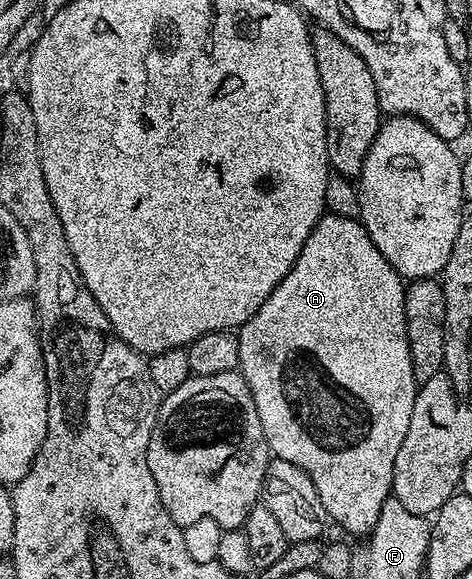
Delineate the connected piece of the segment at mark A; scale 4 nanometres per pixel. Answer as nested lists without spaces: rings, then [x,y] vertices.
[[[326,213],[317,222],[315,229],[311,229],[311,237],[307,237],[307,241],[295,261],[295,265],[287,273],[287,277],[283,277],[283,281],[275,287],[271,293],[271,297],[267,297],[267,301],[263,301],[263,305],[259,305],[257,312],[237,331],[237,340],[239,341],[239,370],[251,389],[251,397],[255,401],[255,409],[259,413],[259,425],[263,425],[263,437],[267,441],[270,452],[278,459],[291,461],[291,465],[303,469],[303,473],[307,473],[307,477],[311,477],[311,485],[315,485],[315,489],[319,492],[319,501],[323,501],[323,509],[327,509],[330,520],[334,524],[338,523],[349,535],[362,535],[362,537],[365,537],[375,529],[380,510],[383,509],[384,503],[391,497],[395,457],[399,457],[399,445],[403,445],[403,437],[407,437],[407,425],[411,425],[411,409],[415,409],[415,397],[417,396],[419,384],[415,373],[411,369],[411,353],[409,352],[407,329],[405,328],[405,288],[406,284],[403,282],[401,274],[389,264],[387,257],[383,257],[383,253],[379,253],[379,249],[375,249],[375,241],[371,241],[371,237],[367,233],[365,226],[361,224],[360,219],[348,219],[342,215],[330,215]]]

